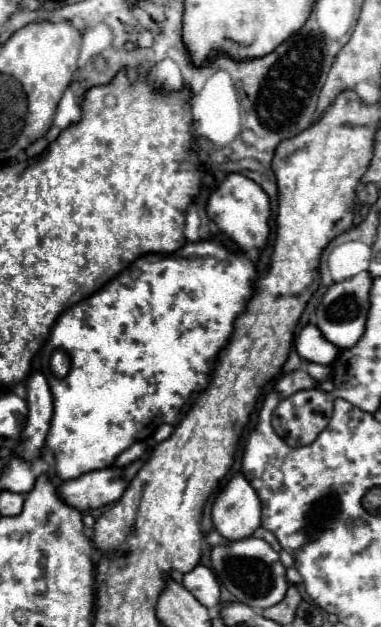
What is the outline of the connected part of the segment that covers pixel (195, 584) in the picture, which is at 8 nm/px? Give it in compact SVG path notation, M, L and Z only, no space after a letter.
M196 565L192 571L188 571L182 579L182 585L208 609L218 607L220 603L220 585L214 579L214 573L204 567Z

